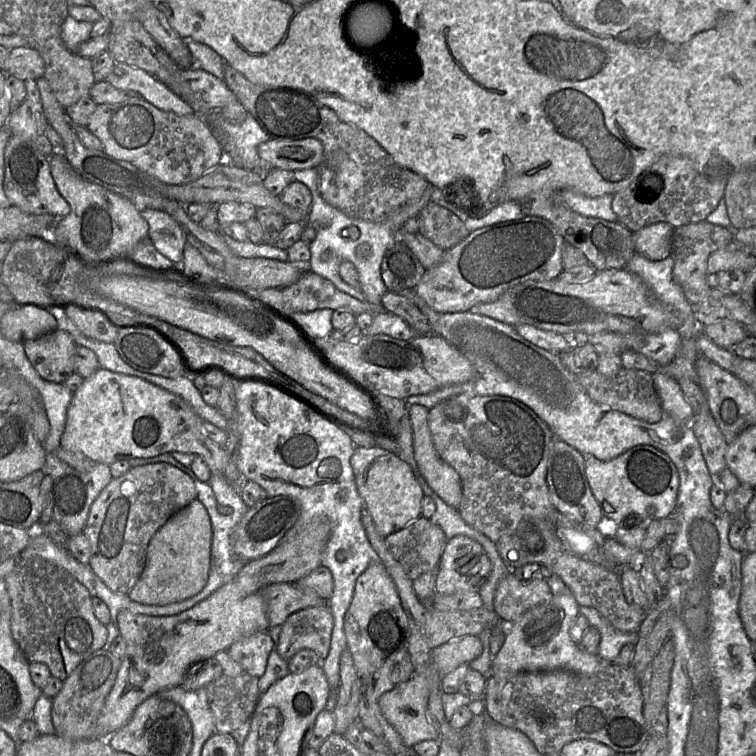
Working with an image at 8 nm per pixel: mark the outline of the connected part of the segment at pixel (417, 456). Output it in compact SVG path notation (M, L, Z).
M413 404L408 406L408 413L412 425L414 459L421 476L446 504L457 508L462 498L461 479L455 469L444 462L435 450L428 425L429 409L419 404Z

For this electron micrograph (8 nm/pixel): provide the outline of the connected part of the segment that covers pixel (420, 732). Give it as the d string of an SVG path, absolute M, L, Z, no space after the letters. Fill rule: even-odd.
M414 674L407 682L396 685L392 690L382 694L378 700L383 716L400 735L404 745L410 749L424 740L439 740L438 732L427 714L429 693L426 677Z

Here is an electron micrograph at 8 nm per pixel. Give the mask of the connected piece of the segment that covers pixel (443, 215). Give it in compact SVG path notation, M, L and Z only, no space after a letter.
M430 201L418 215L419 232L447 250L469 235L462 220L451 210Z

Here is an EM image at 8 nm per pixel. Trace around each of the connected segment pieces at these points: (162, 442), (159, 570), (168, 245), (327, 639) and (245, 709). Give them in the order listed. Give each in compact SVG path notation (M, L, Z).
M99 367L73 394L67 409L60 447L83 453L93 462L110 465L119 459L146 458L166 452L181 451L200 455L211 474L222 473L227 464L224 448L212 440L204 428L204 420L180 396L137 376L113 372Z
M197 499L176 511L152 536L142 573L127 595L147 605L165 605L189 598L205 585L210 567L212 529L205 506Z
M145 209L140 213L149 225L148 238L156 249L175 265L180 265L187 243L182 227L166 212Z
M328 603L299 610L286 618L276 651L287 662L299 651L309 649L324 660L330 650L333 617Z
M243 671L236 677L222 674L206 687L215 732L231 734L251 719L260 697L258 680Z

